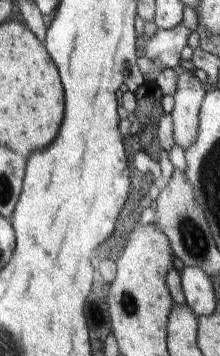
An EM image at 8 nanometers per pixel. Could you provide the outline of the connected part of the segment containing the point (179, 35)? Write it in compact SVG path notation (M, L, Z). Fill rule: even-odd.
M183 22L171 30L157 30L151 38L145 38L145 58L155 64L157 72L165 68L177 68L179 54L183 46L187 46L189 34L191 32L183 26Z

